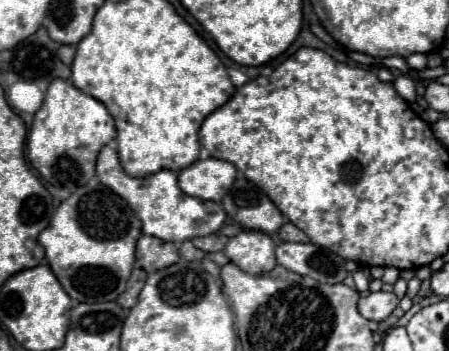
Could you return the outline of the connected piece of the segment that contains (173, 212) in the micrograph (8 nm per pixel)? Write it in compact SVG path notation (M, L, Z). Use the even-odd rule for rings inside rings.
M105 145L97 155L97 179L129 203L129 207L135 211L135 215L143 223L143 233L159 237L163 241L181 243L181 241L187 241L193 237L211 235L217 229L221 229L227 219L221 203L201 201L201 199L185 195L177 185L175 171L161 169L161 171L147 175L147 177L141 177L141 179L127 175L119 163L117 151L109 145Z

